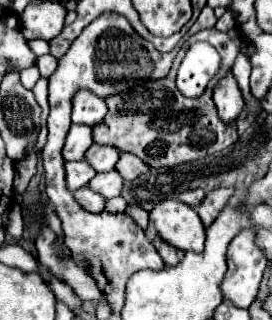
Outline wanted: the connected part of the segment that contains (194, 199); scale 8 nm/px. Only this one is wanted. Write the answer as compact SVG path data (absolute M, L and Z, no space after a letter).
M187 190L187 192L183 192L181 196L179 196L179 200L181 202L185 202L185 204L189 204L189 206L193 206L193 208L197 208L201 202L203 202L203 198L205 198L205 192L203 190Z

